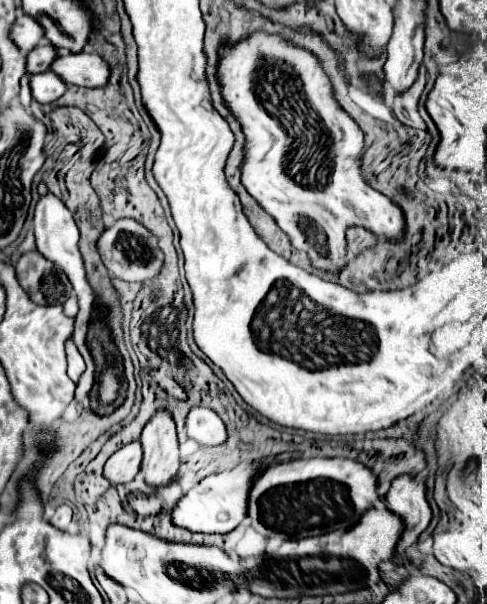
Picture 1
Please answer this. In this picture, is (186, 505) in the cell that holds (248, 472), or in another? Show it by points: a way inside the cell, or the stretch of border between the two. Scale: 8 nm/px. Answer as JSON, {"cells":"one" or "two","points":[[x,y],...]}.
{"cells":"one","points":[[187,506]]}

